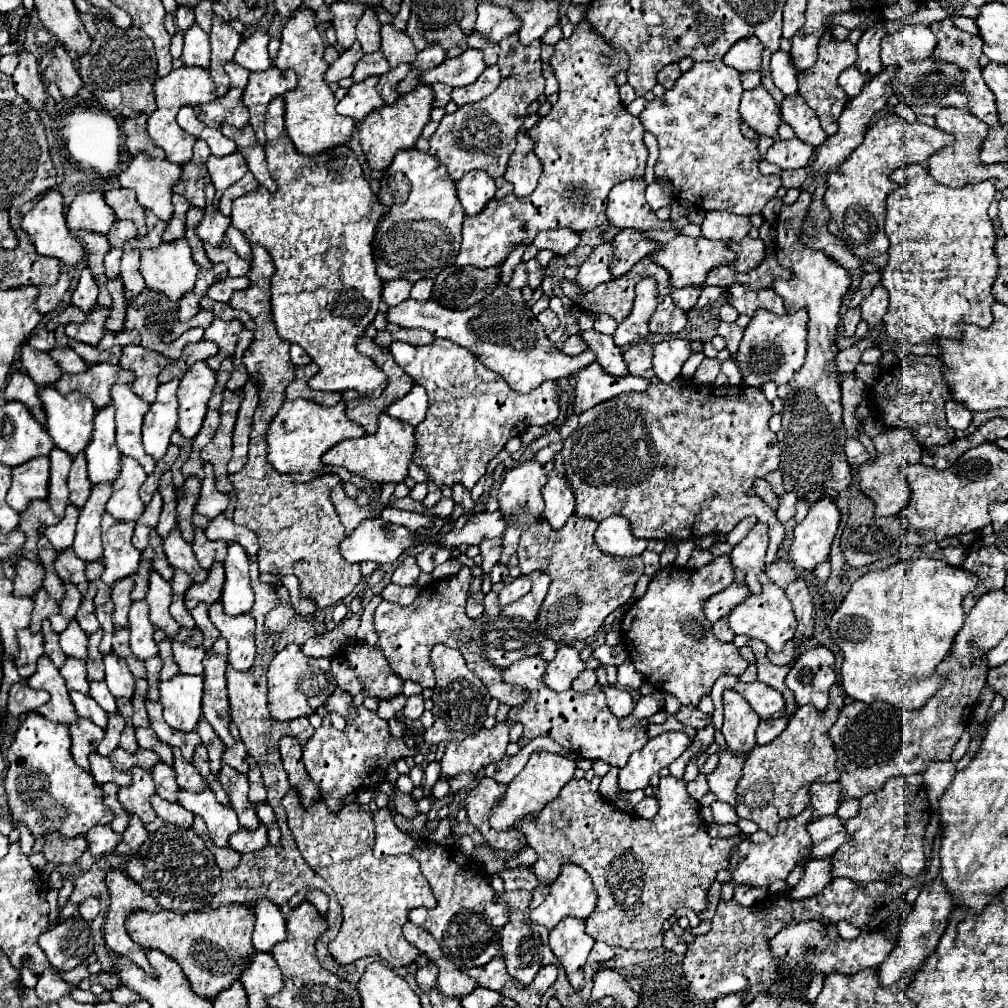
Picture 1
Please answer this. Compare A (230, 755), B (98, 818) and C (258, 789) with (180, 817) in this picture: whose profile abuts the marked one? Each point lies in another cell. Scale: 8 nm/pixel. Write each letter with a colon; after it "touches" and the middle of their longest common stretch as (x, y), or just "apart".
A: apart
B: apart
C: apart

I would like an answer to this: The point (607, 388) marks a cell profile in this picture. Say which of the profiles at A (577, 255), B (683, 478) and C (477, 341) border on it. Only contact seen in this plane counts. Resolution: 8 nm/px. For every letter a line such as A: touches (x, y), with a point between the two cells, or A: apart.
A: apart
B: touches (613, 396)
C: touches (586, 368)

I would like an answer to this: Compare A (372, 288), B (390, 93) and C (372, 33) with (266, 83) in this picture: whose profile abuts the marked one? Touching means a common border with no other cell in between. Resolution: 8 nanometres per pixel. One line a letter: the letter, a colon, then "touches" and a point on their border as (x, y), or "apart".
A: touches (264, 118)
B: apart
C: apart

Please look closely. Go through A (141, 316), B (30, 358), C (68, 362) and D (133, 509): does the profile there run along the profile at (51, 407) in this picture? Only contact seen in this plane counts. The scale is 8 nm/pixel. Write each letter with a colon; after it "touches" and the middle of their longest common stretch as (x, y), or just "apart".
A: apart
B: touches (47, 386)
C: apart
D: apart

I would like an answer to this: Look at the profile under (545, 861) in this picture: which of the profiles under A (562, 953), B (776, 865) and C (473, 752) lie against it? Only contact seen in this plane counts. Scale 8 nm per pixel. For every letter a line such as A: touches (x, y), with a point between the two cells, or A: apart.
A: touches (587, 933)
B: touches (734, 850)
C: apart

